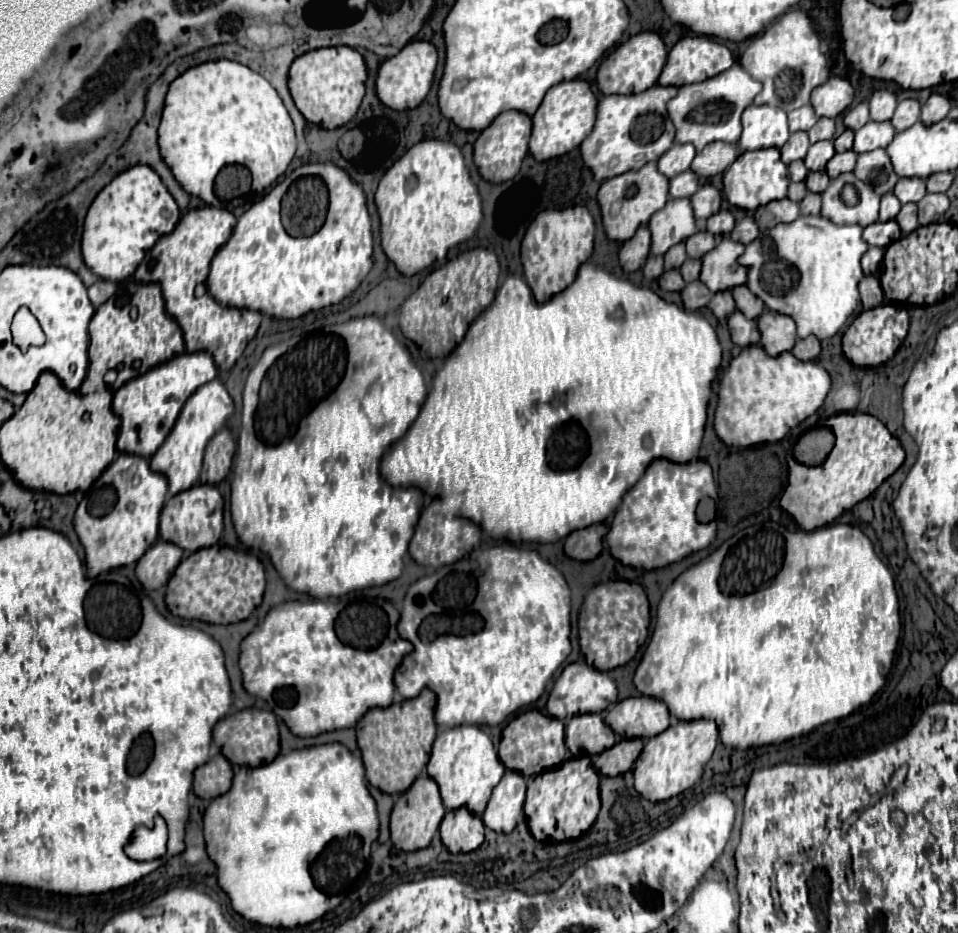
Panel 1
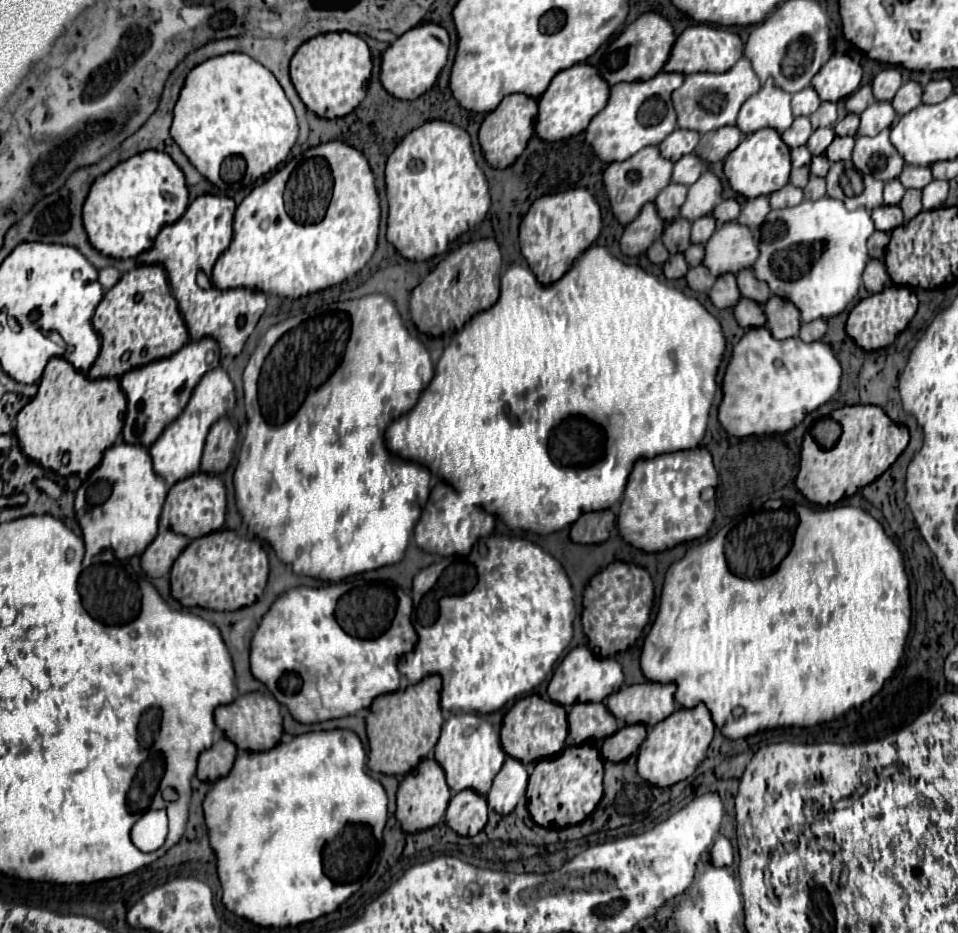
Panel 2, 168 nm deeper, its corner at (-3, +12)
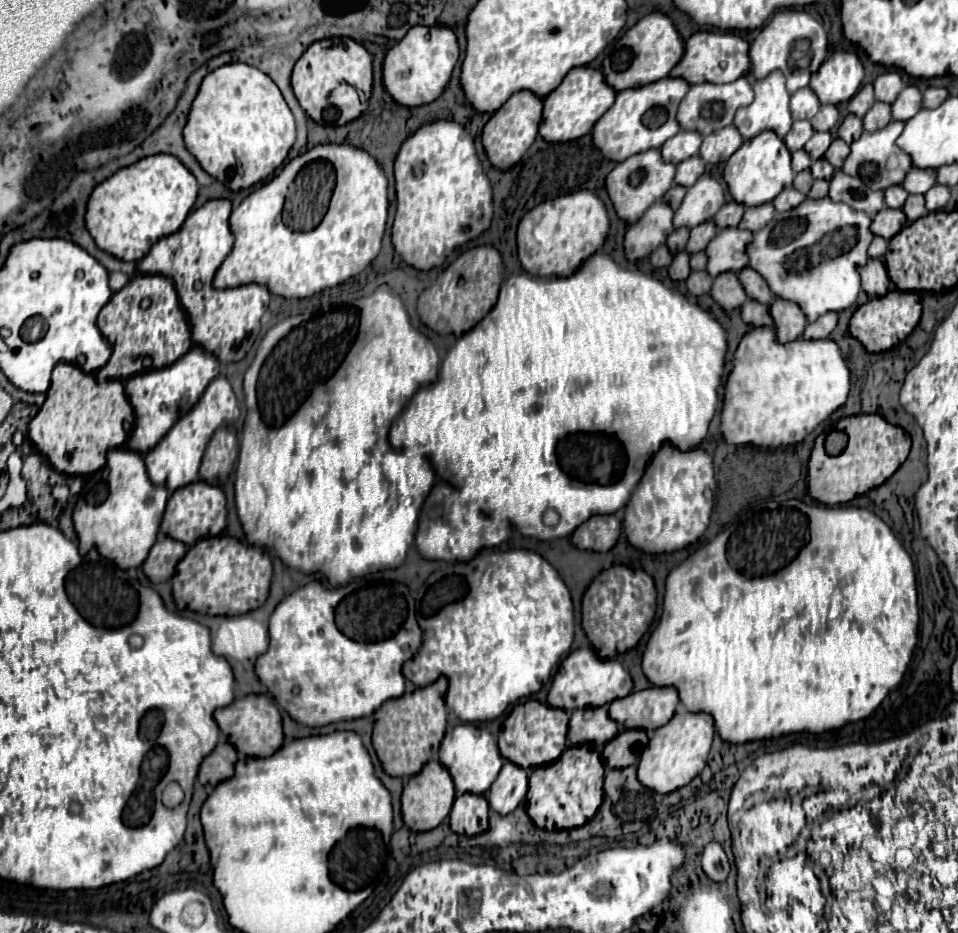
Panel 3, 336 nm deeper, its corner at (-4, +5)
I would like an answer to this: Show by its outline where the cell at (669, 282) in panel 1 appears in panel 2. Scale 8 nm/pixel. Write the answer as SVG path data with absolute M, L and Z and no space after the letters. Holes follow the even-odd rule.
M681 253L671 255L667 259L667 263L663 265L663 273L665 273L667 279L679 279L679 277L683 277L687 273L687 269L689 269L689 265L685 263L685 257Z

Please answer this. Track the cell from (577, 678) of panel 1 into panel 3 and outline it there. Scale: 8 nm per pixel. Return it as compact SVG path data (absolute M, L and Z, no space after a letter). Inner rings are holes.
M578 648L570 652L560 664L552 688L548 692L548 704L562 710L578 710L586 706L604 706L616 698L632 692L632 678L618 660L600 660L592 648Z

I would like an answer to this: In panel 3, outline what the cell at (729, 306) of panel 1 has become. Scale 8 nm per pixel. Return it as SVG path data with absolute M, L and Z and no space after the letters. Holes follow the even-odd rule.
M724 272L722 276L716 276L710 294L724 310L740 308L748 298L734 272Z

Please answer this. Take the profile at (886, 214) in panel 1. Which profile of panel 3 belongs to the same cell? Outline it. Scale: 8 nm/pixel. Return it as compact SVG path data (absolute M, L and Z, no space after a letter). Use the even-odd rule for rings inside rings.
M890 186L884 194L886 194L886 206L888 208L902 208L906 198L908 198L908 192L902 186Z

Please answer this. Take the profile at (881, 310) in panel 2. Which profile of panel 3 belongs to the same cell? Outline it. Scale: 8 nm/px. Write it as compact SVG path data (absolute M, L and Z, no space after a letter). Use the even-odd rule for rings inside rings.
M892 290L886 296L872 298L866 304L862 304L854 316L850 318L850 334L862 342L862 346L868 352L884 352L902 342L920 322L922 304L916 292L898 292Z

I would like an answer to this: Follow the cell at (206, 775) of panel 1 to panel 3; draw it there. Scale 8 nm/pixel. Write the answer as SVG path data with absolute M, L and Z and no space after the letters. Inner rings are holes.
M218 744L210 756L202 760L198 780L204 786L216 786L234 774L236 750L232 744Z

